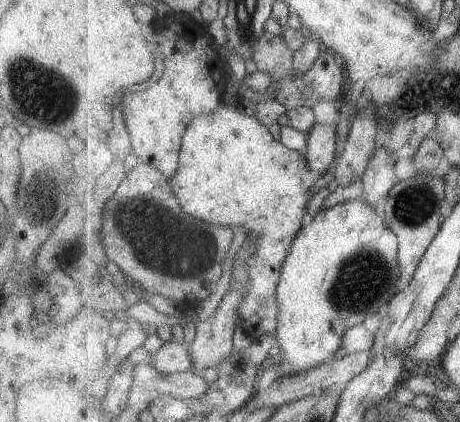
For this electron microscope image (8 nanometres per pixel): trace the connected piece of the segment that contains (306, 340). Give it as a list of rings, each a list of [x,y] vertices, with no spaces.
[[[362,198],[323,208],[309,225],[300,229],[285,258],[276,289],[280,311],[277,342],[282,353],[279,362],[281,377],[300,374],[331,361],[351,328],[387,309],[387,303],[398,293],[399,279],[403,280],[398,262],[399,244],[398,235],[388,226],[382,213]]]

